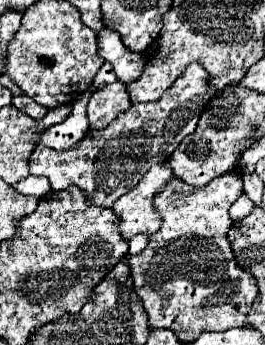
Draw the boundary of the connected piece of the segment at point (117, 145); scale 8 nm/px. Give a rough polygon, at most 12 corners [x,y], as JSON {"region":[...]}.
{"region":[[191,64],[73,150],[37,146],[31,174],[111,208],[195,130],[213,90]]}

